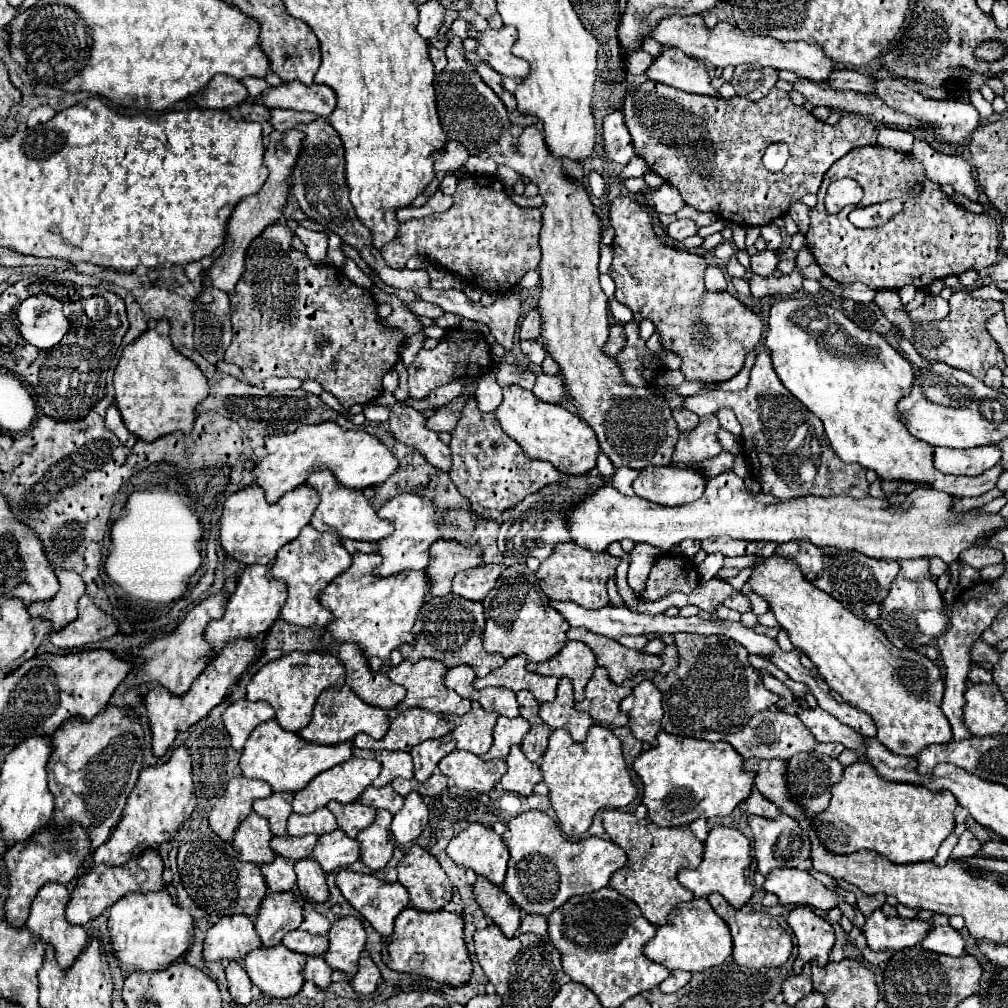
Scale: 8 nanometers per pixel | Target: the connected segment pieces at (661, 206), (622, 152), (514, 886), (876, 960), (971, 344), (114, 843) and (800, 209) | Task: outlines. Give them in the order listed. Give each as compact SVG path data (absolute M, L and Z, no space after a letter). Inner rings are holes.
M662 183L660 187L652 189L652 187L646 187L644 191L640 191L642 195L650 197L652 203L654 203L654 209L658 213L676 213L678 209L684 207L684 199L680 195L680 191L668 183Z
M620 111L606 115L602 129L604 129L602 143L604 143L604 149L606 149L606 157L614 163L626 165L636 153L634 153L630 133L628 133L626 123L624 123L624 115Z
M526 811L508 821L504 841L510 849L508 873L502 889L526 913L550 915L572 895L598 891L608 885L614 871L626 865L626 853L610 839L586 837L570 841L562 837L558 825L542 811Z
M864 947L862 957L864 957L864 961L868 961L870 965L882 965L882 963L886 963L886 961L892 957L892 953L890 953L890 951L878 953L878 951L870 951L870 947Z
M888 289L880 291L878 297L876 297L876 303L884 311L884 315L894 323L897 332L910 340L912 345L914 345L914 349L924 359L940 361L940 363L946 363L950 367L964 369L964 371L968 371L970 375L974 375L978 379L984 379L984 375L986 375L986 371L990 367L1006 369L1002 351L1000 351L998 343L992 339L992 335L986 329L986 321L994 313L1002 311L1002 303L1000 301L994 301L994 299L986 299L986 301L972 299L972 297L968 297L966 289L960 289L960 291L954 291L952 297L950 297L950 313L948 313L948 317L942 319L942 321L932 321L932 323L912 322L908 311L900 303L900 297L898 297L896 291L888 291Z
M180 745L174 749L172 757L164 765L144 767L140 771L138 783L128 795L122 819L114 827L110 839L94 851L94 863L106 865L124 865L134 855L142 853L148 847L160 847L160 843L170 841L180 825L192 815L196 807L194 781L192 781L192 759L190 749Z
M798 199L798 203L790 203L788 215L796 221L796 225L800 227L800 233L804 235L804 233L808 231L808 225L810 225L810 219L808 219L808 207Z

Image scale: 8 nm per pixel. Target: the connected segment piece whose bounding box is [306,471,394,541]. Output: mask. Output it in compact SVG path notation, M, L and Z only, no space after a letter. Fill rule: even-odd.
M314 471L306 483L312 485L320 493L318 509L310 521L310 525L316 531L330 531L332 529L332 531L340 533L342 537L362 539L362 541L380 541L380 539L392 535L394 525L390 525L378 517L370 499L366 499L362 491L342 487L342 483L338 483L338 479L334 479L332 471Z

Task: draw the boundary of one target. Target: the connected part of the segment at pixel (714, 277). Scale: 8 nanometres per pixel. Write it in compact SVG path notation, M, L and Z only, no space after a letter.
M720 267L706 269L706 291L726 291L726 277Z

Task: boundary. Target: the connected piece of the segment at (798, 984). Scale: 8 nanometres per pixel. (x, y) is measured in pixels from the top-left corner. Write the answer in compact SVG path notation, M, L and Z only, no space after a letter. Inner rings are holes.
M808 963L800 975L788 977L782 983L782 993L784 993L784 1001L788 1005L798 1003L806 993L812 993L812 977L810 977L810 965Z

